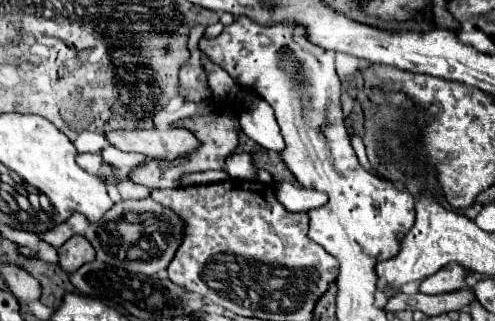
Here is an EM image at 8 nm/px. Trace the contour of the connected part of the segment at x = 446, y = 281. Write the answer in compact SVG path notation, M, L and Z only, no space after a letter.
M448 265L444 269L436 271L432 277L424 279L418 289L422 293L430 293L430 295L456 291L456 289L464 287L464 275L466 275L466 271L460 265Z

